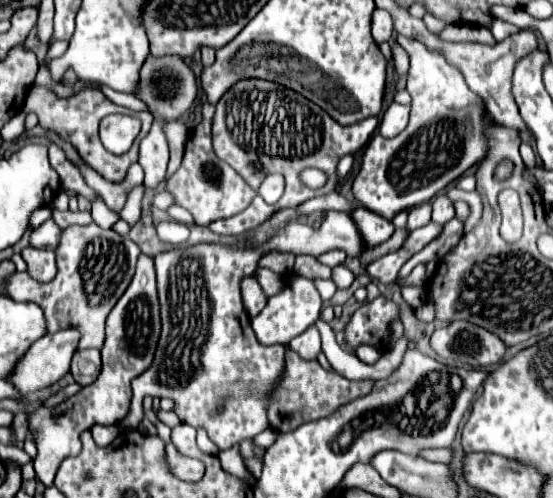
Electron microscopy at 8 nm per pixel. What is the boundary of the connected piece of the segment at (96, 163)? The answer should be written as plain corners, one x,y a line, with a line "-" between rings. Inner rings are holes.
32,86
30,92
28,92
28,96
26,96
26,100
24,100
22,112
24,112
24,114
34,112
34,114
38,116
38,124
40,124
42,128
56,132
56,134
58,134
62,140
66,140
66,142
70,140
70,142
74,144
74,148
78,150
78,154
82,156
82,160
84,160
90,168
94,168
104,180
108,180
108,182
112,182
112,184
124,182
130,164
134,164
134,162
138,160
138,142
148,134
148,130
150,130
150,126
152,126
152,120
154,120
150,112
134,112
134,110
130,110
130,108
122,108
122,106
110,102
100,90
90,90
90,88
88,88
88,90
82,90
82,92
76,92
76,94
68,96
68,98
58,98
58,96
56,96
52,90
48,90
48,88
-
112,112
114,112
114,114
136,116
136,118
140,118
140,122
142,122
142,130
140,130
138,138
134,140
132,148
130,148
126,154
120,154
120,156
108,152
108,150
102,146
100,138
98,138
98,124
100,124
100,120
102,120
106,114
112,114

